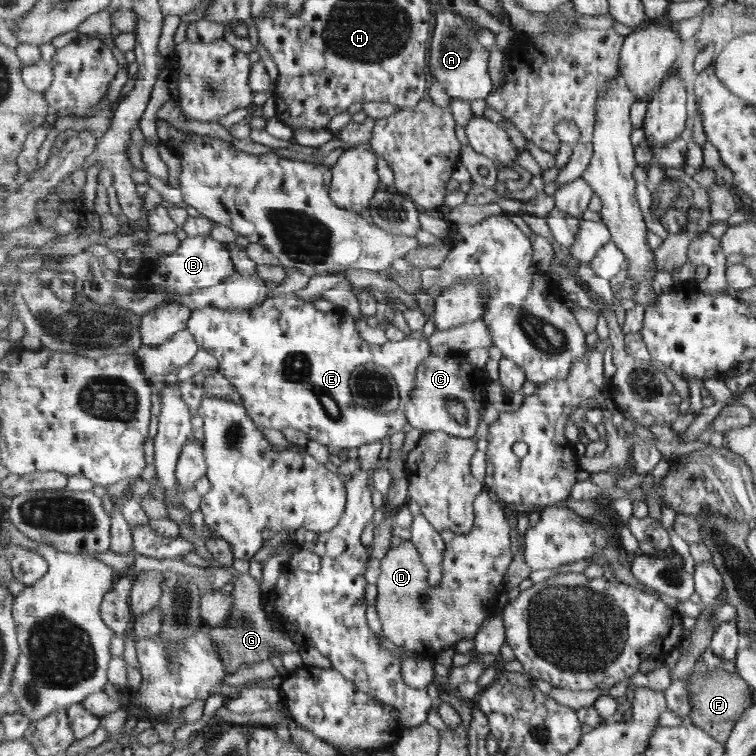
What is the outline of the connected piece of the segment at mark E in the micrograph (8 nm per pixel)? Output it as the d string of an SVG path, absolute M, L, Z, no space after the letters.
M295 295L269 297L263 303L249 310L223 310L217 307L194 310L187 329L191 334L194 334L197 342L200 343L200 348L204 348L216 357L219 372L235 387L237 393L241 396L242 405L259 428L266 427L277 431L291 428L301 431L306 434L309 440L327 447L328 453L331 455L338 455L341 452L347 453L351 448L359 449L361 446L374 444L378 441L388 442L393 434L401 432L405 428L405 424L408 424L407 405L411 401L412 391L416 390L417 369L421 362L431 355L432 347L428 339L407 338L403 341L403 344L405 344L403 358L387 358L389 354L385 354L387 352L385 344L370 344L361 339L357 328L355 328L355 318L347 310L337 308L331 313L324 314L321 310L317 310L311 301L305 301Z

